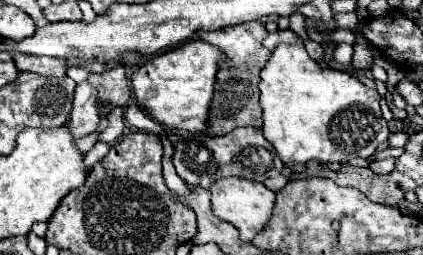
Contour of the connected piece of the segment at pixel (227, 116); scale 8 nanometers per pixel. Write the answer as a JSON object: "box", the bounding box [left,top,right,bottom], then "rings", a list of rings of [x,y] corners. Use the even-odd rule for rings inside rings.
{"box":[197,21,271,137],"rings":[[[249,21],[249,23],[231,25],[231,27],[217,29],[217,31],[201,31],[197,35],[201,41],[215,45],[219,51],[223,51],[227,55],[227,61],[221,61],[219,73],[215,77],[217,81],[215,81],[215,91],[213,91],[213,99],[209,105],[205,135],[221,137],[237,127],[259,129],[263,119],[261,119],[259,87],[257,85],[261,81],[259,73],[271,57],[271,51],[263,47],[263,39],[267,37],[267,29],[259,21]]]}

